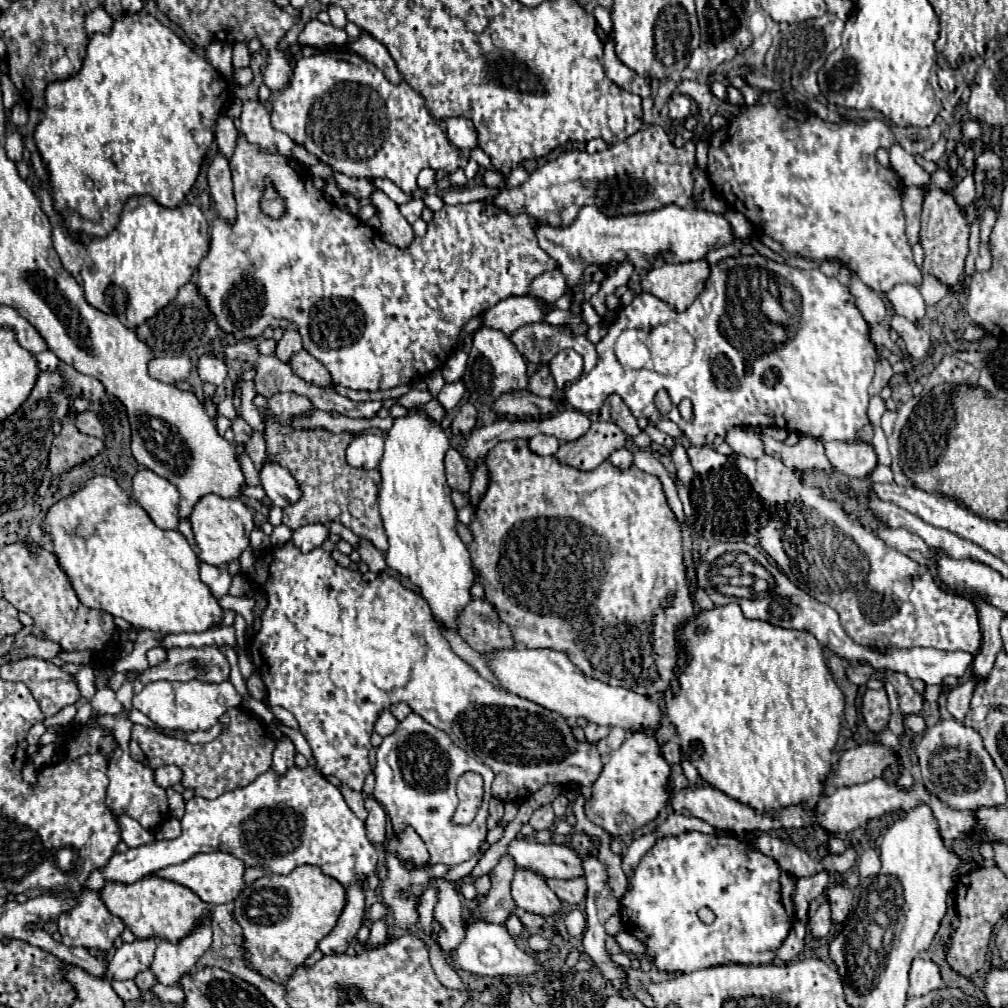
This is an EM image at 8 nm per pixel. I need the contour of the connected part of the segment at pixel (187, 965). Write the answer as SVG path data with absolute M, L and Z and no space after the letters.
M200 919L200 923L178 943L170 943L162 939L158 943L154 961L150 965L158 983L162 985L178 985L180 975L190 973L196 961L212 943L210 919Z

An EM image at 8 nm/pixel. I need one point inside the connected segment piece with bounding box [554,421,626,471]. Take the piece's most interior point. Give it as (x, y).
(588, 452)

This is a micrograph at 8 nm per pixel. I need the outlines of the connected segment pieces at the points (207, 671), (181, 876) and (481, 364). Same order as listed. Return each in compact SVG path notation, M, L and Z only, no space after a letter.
M172 647L166 649L166 659L156 667L148 667L134 675L144 685L154 681L192 681L222 683L230 679L230 665L220 647Z
M214 851L214 853L194 855L192 859L180 865L160 869L156 875L192 889L208 905L220 905L220 903L230 903L240 895L240 891L244 889L244 871L246 871L244 863L240 863L240 859L236 859L234 855L224 855L224 851Z
M482 327L474 335L474 343L472 343L472 349L468 353L466 373L464 373L462 381L466 385L470 401L474 405L488 405L490 407L500 395L504 395L508 391L522 391L522 387L528 387L526 361L504 333Z

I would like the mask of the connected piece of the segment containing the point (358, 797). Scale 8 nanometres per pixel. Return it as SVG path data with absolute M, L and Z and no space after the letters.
M326 777L326 779L342 791L344 801L346 801L346 805L352 809L352 813L354 813L356 817L360 817L362 821L366 821L366 815L368 815L368 813L366 813L366 809L364 809L364 795L352 791L352 789L348 789L348 787L346 787L344 783L340 783L336 777Z

